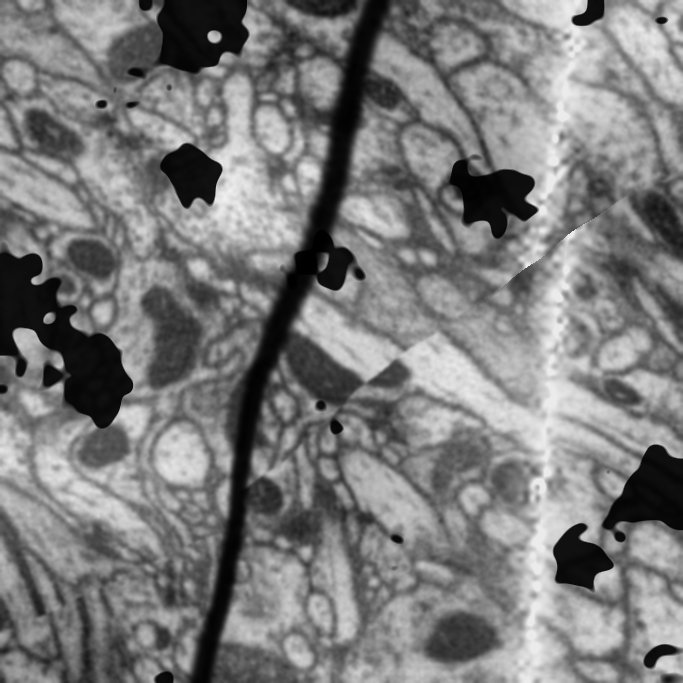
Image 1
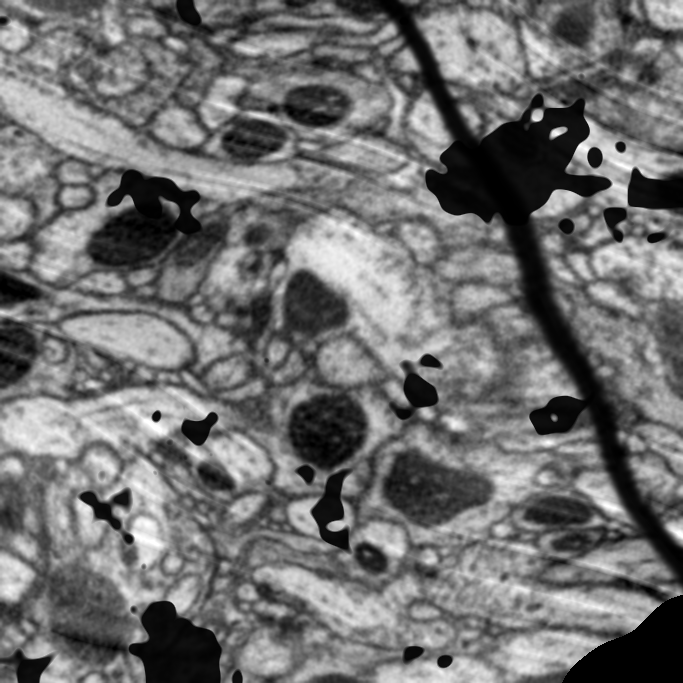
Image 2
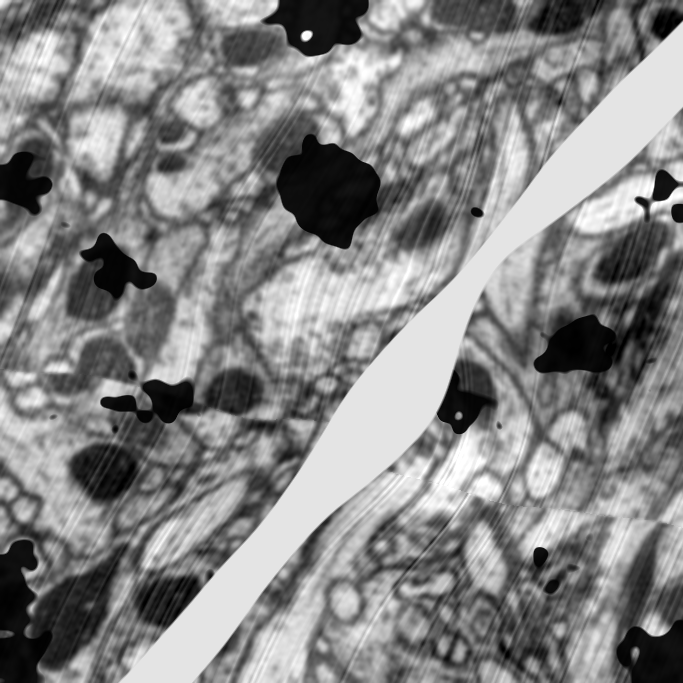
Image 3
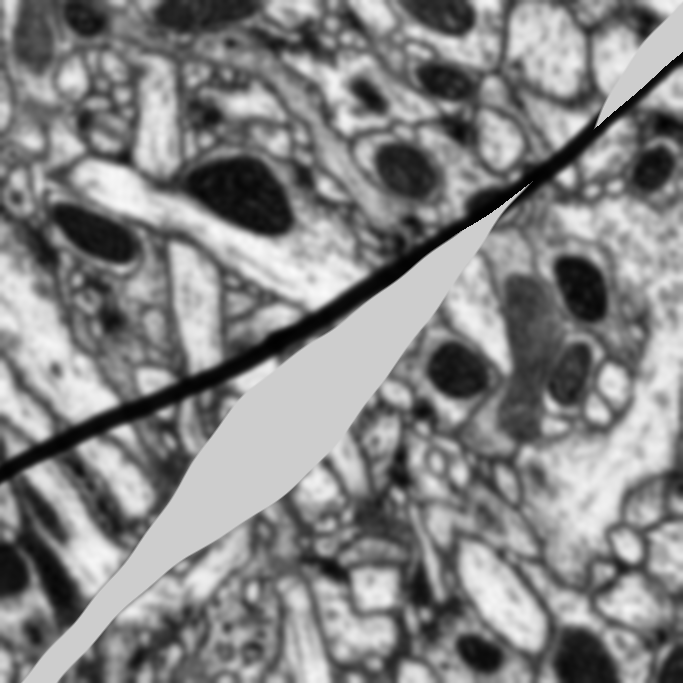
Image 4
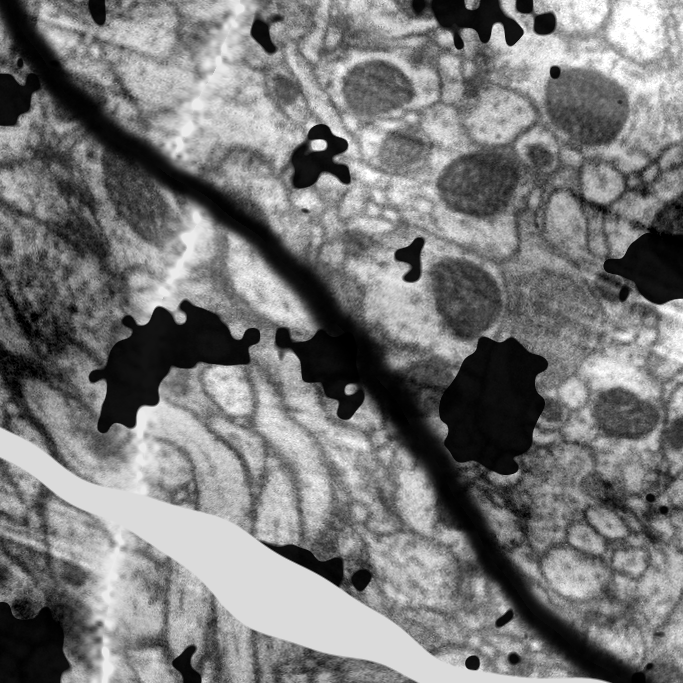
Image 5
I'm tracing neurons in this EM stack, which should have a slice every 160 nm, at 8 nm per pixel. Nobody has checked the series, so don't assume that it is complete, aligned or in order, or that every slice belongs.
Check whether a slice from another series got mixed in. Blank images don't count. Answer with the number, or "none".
none

